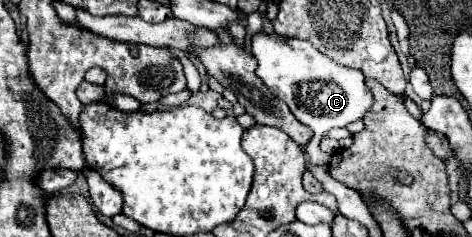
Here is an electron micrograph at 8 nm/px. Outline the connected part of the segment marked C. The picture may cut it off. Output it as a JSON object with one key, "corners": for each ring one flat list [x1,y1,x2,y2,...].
{"corners":[[258,32,252,38,252,52,258,60,256,74,272,90,274,96,284,100,292,114,322,138,328,130,348,126,354,120,360,120,372,106,374,96,364,84,364,74,334,64,326,54,318,52,310,42,304,40,284,40,276,34]]}

